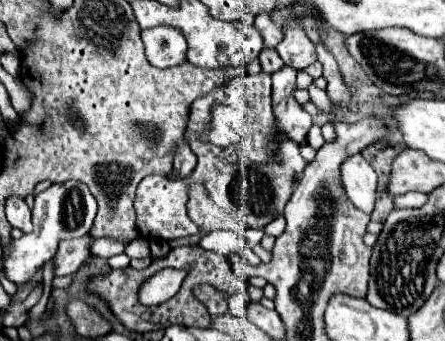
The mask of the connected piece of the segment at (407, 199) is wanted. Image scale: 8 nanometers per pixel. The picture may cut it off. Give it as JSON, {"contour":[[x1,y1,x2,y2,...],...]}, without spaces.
{"contour":[[405,193,393,199,393,207,395,209,417,209,417,207,423,207,427,201,429,201,427,193]]}

